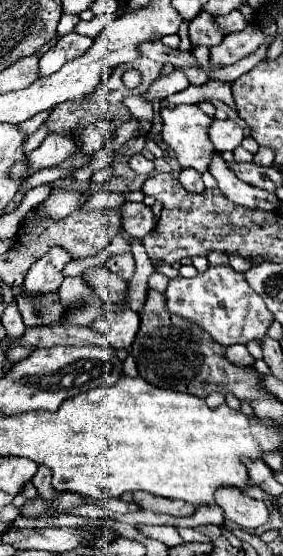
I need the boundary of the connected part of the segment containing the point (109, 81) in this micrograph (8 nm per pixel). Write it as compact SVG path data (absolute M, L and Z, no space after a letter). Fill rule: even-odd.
M139 56L139 58L137 58L135 62L131 62L127 68L125 68L125 66L115 68L115 72L113 72L111 76L105 76L105 78L101 80L101 84L97 86L97 90L95 90L91 96L87 96L87 98L83 98L83 100L63 102L63 104L55 106L55 110L53 110L53 112L49 114L49 118L45 120L45 124L49 126L49 132L79 132L79 134L81 134L81 152L85 152L85 154L99 152L99 150L107 144L107 140L115 134L117 126L121 126L123 122L131 120L131 112L123 106L123 98L145 94L147 88L149 88L149 84L161 74L161 68L163 68L163 64L153 62L153 60L149 60L149 58L143 58L143 56ZM127 70L137 70L137 72L141 74L141 84L139 84L137 88L127 88L127 86L123 84L121 78L123 78L123 74L125 74ZM105 116L113 116L115 122L107 122Z

